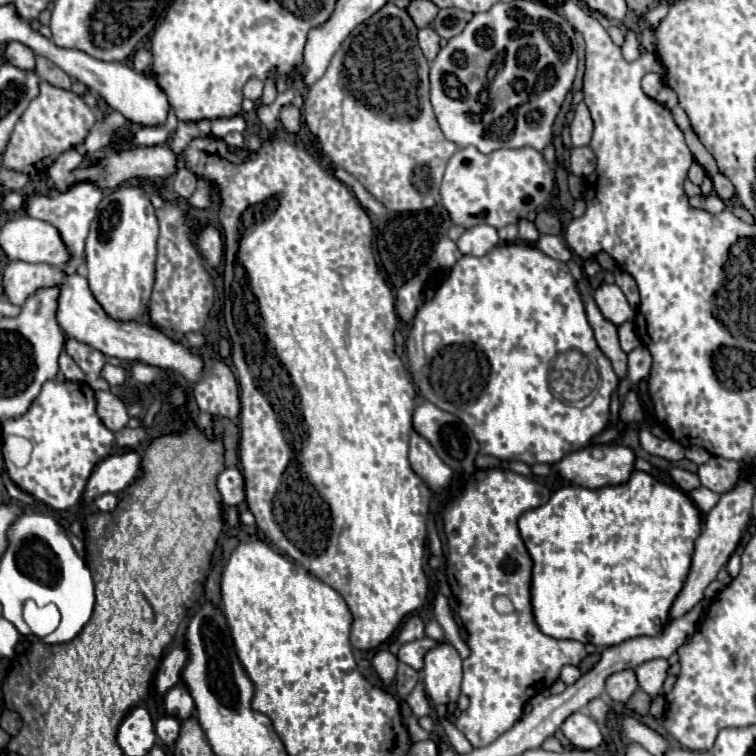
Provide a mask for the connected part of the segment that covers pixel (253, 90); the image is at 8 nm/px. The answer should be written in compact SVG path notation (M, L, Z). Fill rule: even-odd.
M250 79L250 81L244 85L244 97L256 103L256 101L260 101L260 97L262 97L262 89L264 89L264 83L262 83L262 81Z

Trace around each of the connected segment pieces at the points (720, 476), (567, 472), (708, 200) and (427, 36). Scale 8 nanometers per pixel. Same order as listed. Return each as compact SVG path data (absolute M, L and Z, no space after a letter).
M710 457L710 461L698 467L700 483L716 493L726 493L726 489L732 489L734 481L738 481L738 465L740 461Z
M590 445L586 449L568 453L562 461L558 461L554 467L556 473L560 473L564 479L568 479L574 485L588 487L588 489L600 489L608 485L622 485L630 479L634 471L636 453L630 447L624 445Z
M710 193L708 197L704 197L704 201L702 201L702 209L706 209L708 213L720 213L720 211L724 211L724 201L716 195L716 193Z
M420 29L418 31L418 45L428 61L434 61L440 51L440 37L434 33L434 29Z

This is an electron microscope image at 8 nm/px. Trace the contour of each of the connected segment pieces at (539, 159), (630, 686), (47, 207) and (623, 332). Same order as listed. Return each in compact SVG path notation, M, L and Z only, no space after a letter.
M458 149L446 165L440 195L452 225L474 227L486 223L500 229L536 211L552 187L554 171L536 149L496 149L490 155L482 155L478 149Z
M624 669L606 679L606 691L614 701L626 703L634 695L636 689L638 689L638 679L636 679L634 669Z
M90 179L78 181L72 187L68 187L66 191L50 191L48 195L30 193L26 199L26 213L32 219L42 219L58 229L58 233L70 253L70 261L64 267L66 275L74 275L78 271L78 267L84 263L84 241L88 235L90 223L96 217L96 207L98 207L100 199L102 199L102 189Z
M626 321L618 327L618 339L620 339L620 347L624 353L630 353L632 349L640 347L640 341L636 337L636 331L634 331L634 323L632 321Z

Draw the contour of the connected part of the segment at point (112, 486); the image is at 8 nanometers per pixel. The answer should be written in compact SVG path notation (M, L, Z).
M124 453L124 455L110 455L106 461L100 461L90 475L86 491L82 495L86 505L92 505L96 497L106 493L120 493L128 487L136 477L140 477L140 455L138 453Z

